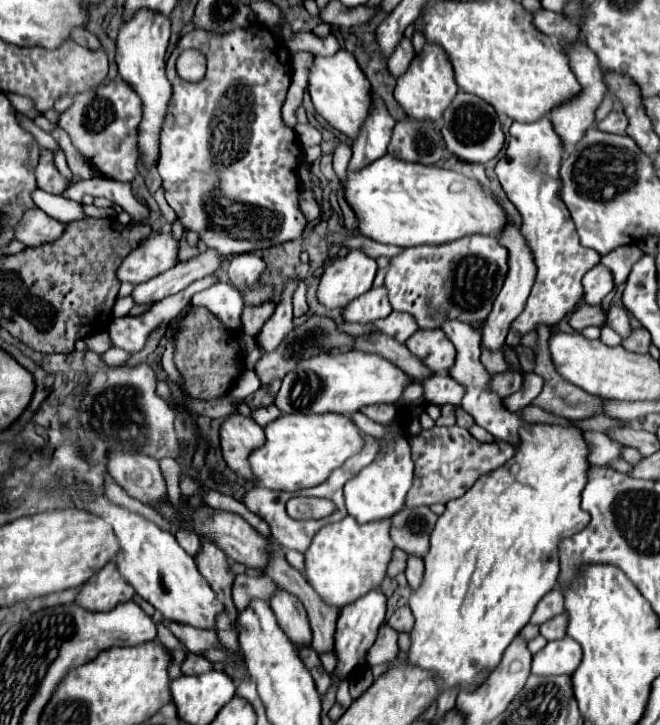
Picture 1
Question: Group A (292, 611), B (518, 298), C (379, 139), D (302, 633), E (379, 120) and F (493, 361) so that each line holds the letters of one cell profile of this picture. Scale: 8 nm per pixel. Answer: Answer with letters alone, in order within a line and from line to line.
A D
B
C E
F

